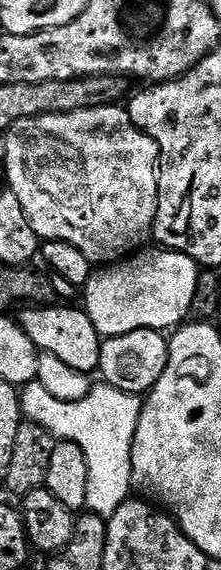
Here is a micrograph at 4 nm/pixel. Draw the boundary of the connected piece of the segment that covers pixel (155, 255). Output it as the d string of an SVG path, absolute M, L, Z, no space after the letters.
M142 249L120 262L94 269L88 284L84 286L83 309L102 339L123 336L139 328L169 332L190 317L189 309L191 300L195 300L195 284L199 273L197 262L191 260L191 256L174 250L149 249Z

